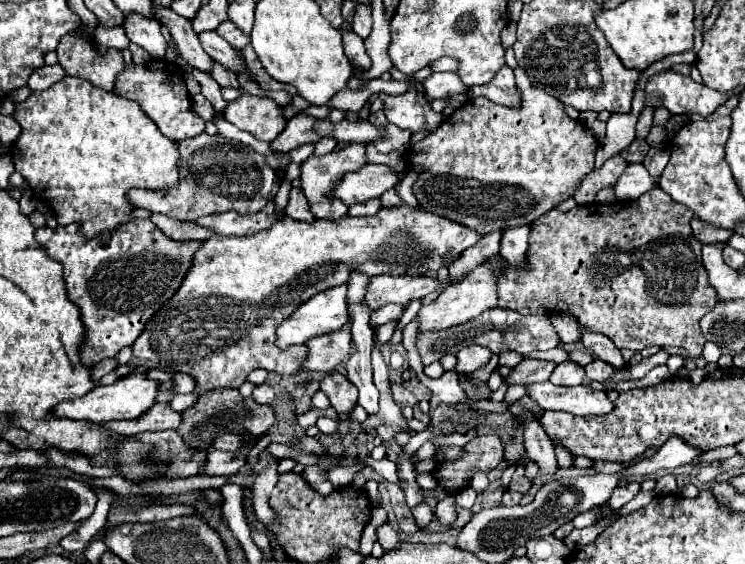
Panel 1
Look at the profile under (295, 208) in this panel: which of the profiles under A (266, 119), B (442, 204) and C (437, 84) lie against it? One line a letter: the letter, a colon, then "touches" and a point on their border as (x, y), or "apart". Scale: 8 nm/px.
A: apart
B: apart
C: apart

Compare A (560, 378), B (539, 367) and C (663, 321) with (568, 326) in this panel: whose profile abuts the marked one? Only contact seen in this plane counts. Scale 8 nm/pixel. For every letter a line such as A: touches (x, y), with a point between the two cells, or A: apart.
A: apart
B: apart
C: touches (569, 314)

